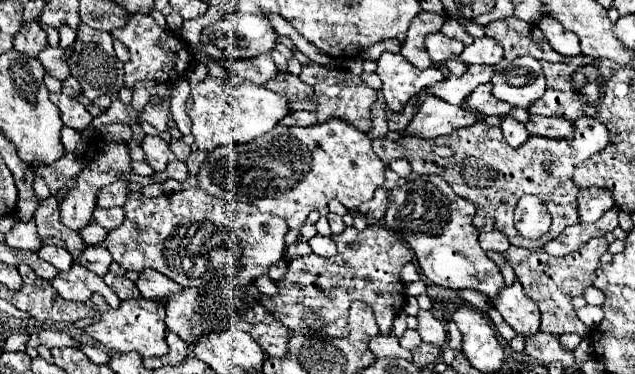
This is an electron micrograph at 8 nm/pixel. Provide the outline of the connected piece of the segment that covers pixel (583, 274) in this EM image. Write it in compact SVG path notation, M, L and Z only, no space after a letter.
M592 238L591 242L580 247L579 252L568 254L563 258L549 256L547 252L543 252L543 248L523 250L519 246L511 246L507 252L503 252L505 260L511 264L511 268L515 270L515 276L523 284L523 290L527 292L527 296L537 302L541 310L541 330L545 334L553 334L553 336L579 334L581 338L591 336L591 328L579 320L579 316L571 306L571 300L573 296L585 294L585 288L593 286L597 262L607 252L607 248L609 248L609 242L605 238Z

